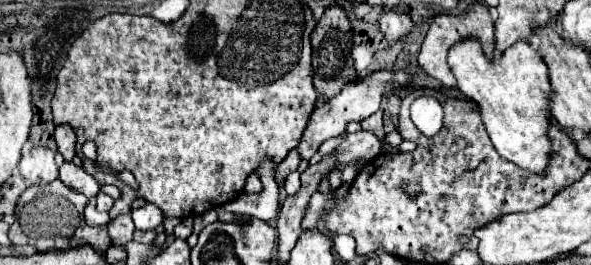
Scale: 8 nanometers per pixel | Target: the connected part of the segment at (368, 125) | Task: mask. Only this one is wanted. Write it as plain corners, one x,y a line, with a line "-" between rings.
377,111
371,117
367,117
363,121
363,129
377,133
377,137
383,141
385,139
385,131
383,131
383,111

